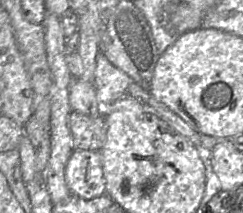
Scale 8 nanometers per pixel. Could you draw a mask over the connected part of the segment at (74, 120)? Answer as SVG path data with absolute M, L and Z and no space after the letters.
M71 111L69 127L75 150L100 151L107 136L107 123L104 114L89 117Z

